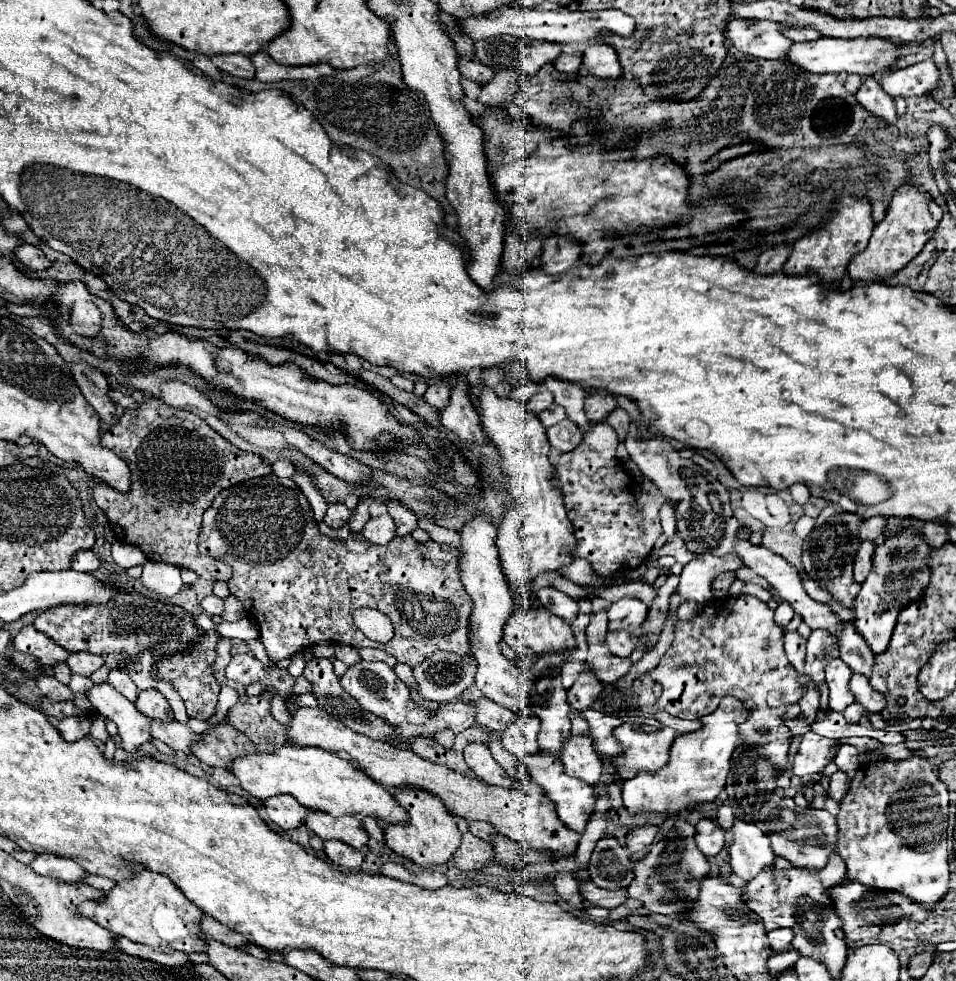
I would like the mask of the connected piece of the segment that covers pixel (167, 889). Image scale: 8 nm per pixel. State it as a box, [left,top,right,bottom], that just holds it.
[79,866,207,954]

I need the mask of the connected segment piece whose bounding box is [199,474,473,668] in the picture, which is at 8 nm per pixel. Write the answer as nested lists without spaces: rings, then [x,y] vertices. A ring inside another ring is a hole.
[[[269,474],[267,478],[253,478],[223,490],[203,516],[199,552],[231,564],[233,578],[229,580],[229,590],[243,602],[247,616],[259,626],[259,636],[271,662],[291,658],[319,642],[379,648],[411,668],[439,650],[469,654],[469,616],[473,604],[459,578],[461,554],[457,548],[433,540],[417,544],[411,536],[393,538],[385,546],[371,544],[361,534],[349,536],[347,542],[335,542],[319,532],[311,504],[291,478]],[[363,606],[375,608],[391,620],[395,628],[391,642],[373,642],[355,626],[351,612]]]

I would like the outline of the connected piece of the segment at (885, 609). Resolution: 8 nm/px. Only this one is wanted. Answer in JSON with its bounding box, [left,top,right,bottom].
[853,528,931,656]

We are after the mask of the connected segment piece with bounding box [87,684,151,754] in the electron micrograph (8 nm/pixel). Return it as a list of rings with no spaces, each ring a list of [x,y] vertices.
[[[95,684],[87,694],[93,708],[101,716],[115,722],[117,734],[121,738],[121,748],[127,754],[137,752],[139,746],[151,740],[151,720],[139,716],[135,704],[123,700],[123,696],[119,696],[119,692],[115,692],[109,684]]]

